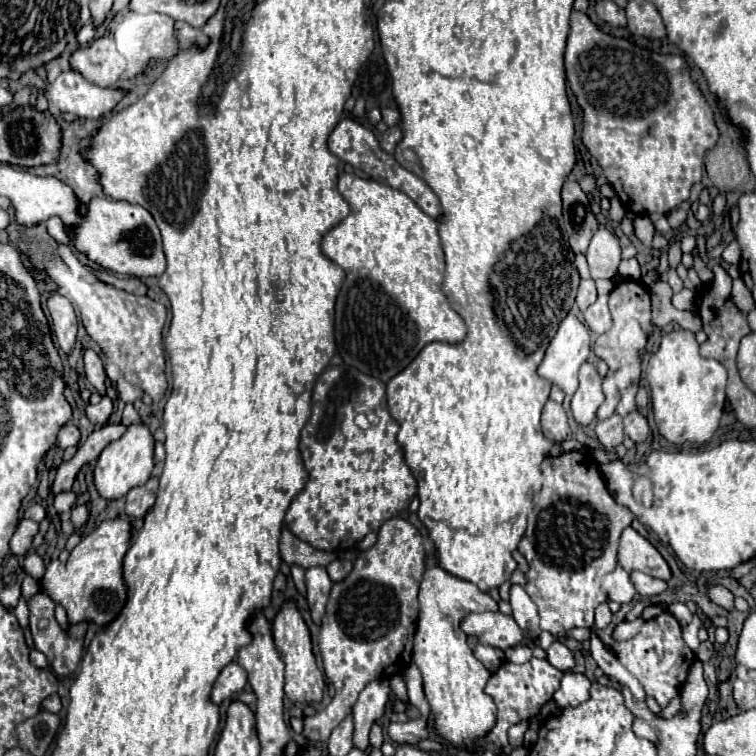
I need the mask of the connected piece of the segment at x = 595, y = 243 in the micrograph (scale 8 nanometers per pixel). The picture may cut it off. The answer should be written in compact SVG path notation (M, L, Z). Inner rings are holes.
M599 228L589 244L587 250L587 262L591 268L591 278L615 278L617 274L617 266L621 262L621 246L619 246L619 238L607 230L607 228Z

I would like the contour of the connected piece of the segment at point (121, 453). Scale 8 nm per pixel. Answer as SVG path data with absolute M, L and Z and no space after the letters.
M147 424L127 426L125 434L119 440L115 440L113 444L109 444L97 460L95 486L97 486L99 494L107 500L117 500L117 498L123 498L131 488L145 484L151 476L153 466L155 466L153 448L155 448L155 438Z

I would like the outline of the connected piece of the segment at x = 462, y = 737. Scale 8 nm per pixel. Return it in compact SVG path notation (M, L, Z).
M427 556L427 570L419 590L419 624L413 646L413 662L423 674L425 698L435 716L435 732L455 746L463 746L475 752L475 746L485 738L495 726L497 706L489 694L485 694L485 684L489 680L489 670L473 656L467 636L461 632L459 624L469 612L497 610L497 602L483 594L475 584L459 580L437 566L435 556Z

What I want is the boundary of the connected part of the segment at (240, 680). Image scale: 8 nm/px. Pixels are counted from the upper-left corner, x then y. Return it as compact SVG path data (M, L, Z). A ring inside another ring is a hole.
M231 662L219 674L219 678L213 686L213 692L211 692L211 700L215 704L221 704L223 700L233 698L237 692L241 692L245 688L245 684L247 684L245 670L237 662Z

